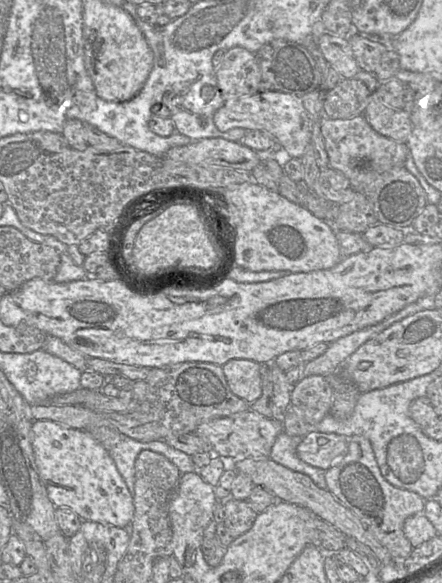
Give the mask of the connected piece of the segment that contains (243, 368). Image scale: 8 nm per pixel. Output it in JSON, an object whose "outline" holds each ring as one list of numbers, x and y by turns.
{"outline":[[231,359,222,366,230,390,252,404,262,394,260,364,249,359]]}

